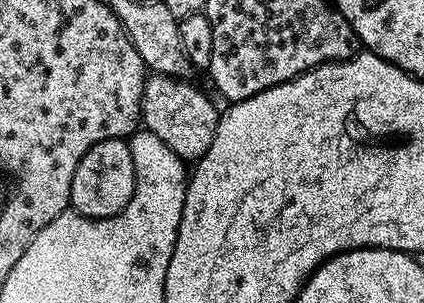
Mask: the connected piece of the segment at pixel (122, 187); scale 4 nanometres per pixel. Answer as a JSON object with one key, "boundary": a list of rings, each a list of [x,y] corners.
{"boundary":[[[108,138],[92,146],[83,156],[83,160],[79,160],[79,168],[75,168],[75,180],[71,180],[69,205],[84,218],[114,218],[120,210],[127,208],[136,186],[135,164],[128,141],[124,138]]]}

